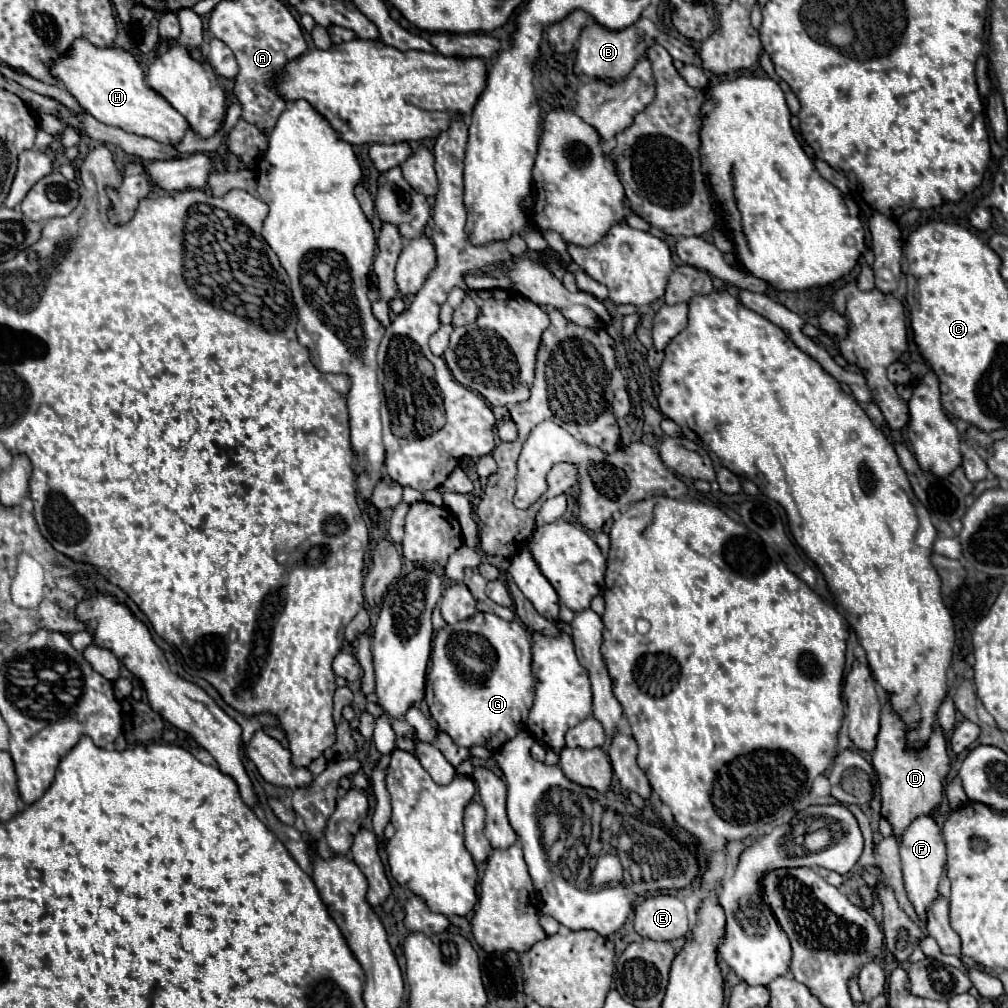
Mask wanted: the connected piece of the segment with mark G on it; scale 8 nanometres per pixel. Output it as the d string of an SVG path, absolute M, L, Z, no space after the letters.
M475 613L467 621L443 627L433 641L429 683L433 689L429 711L441 731L445 731L461 747L479 743L491 751L499 751L501 743L515 737L517 731L525 727L527 713L535 697L535 681L531 675L531 645L527 631L517 621L503 621L493 613Z

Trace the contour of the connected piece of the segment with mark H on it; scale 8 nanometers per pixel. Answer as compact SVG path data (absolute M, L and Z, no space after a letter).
M75 39L75 43L51 63L51 75L63 83L63 87L89 115L105 125L151 137L165 145L175 145L189 129L185 117L145 85L143 71L129 51L115 47L95 47L87 39Z

